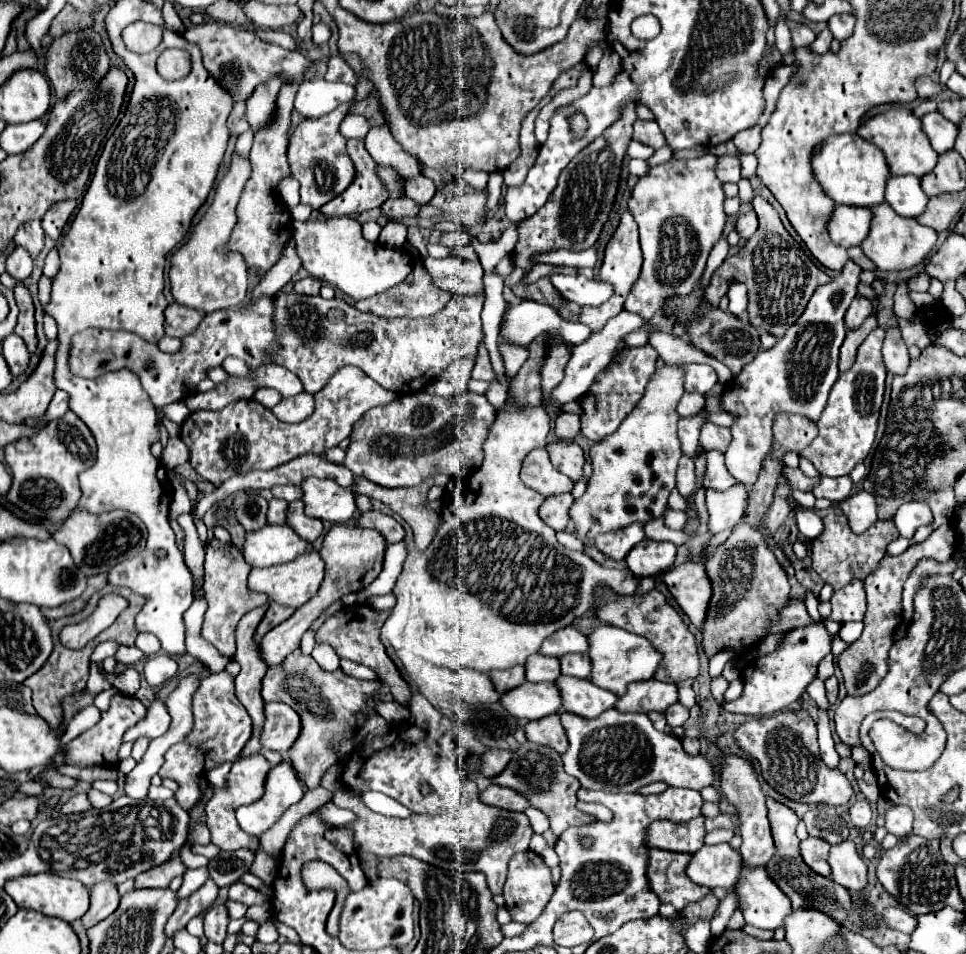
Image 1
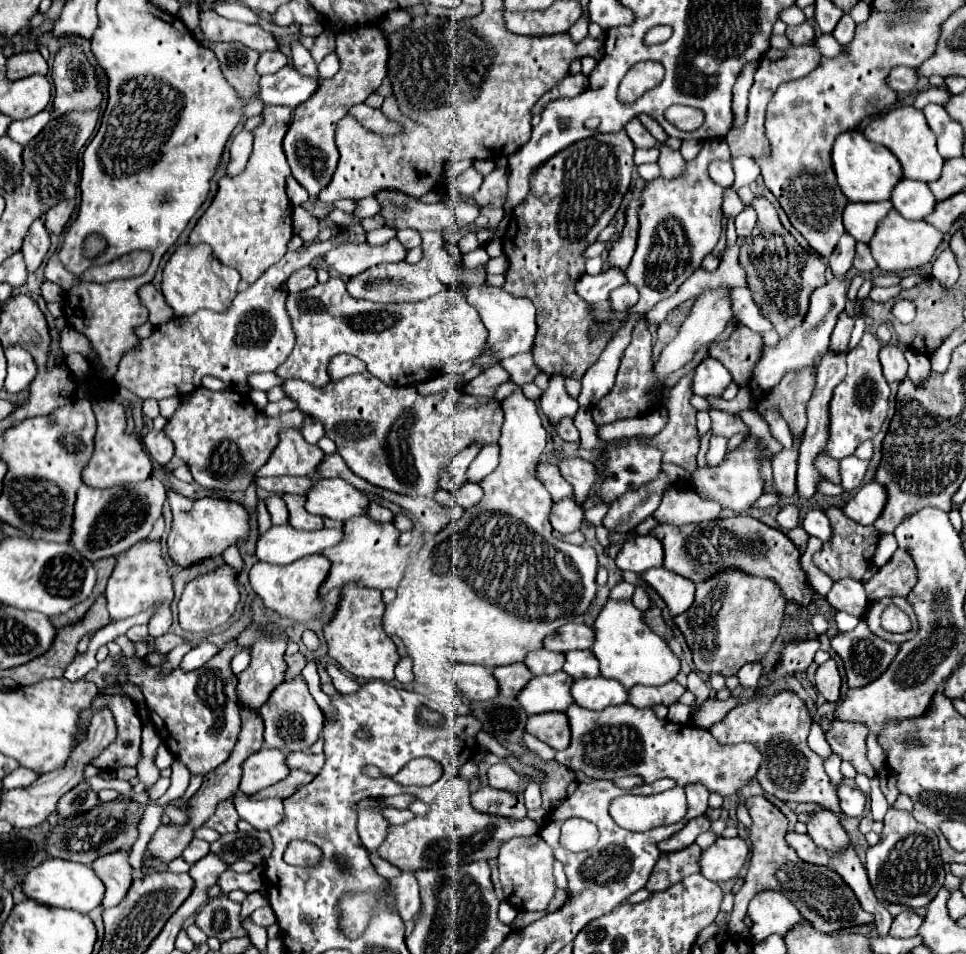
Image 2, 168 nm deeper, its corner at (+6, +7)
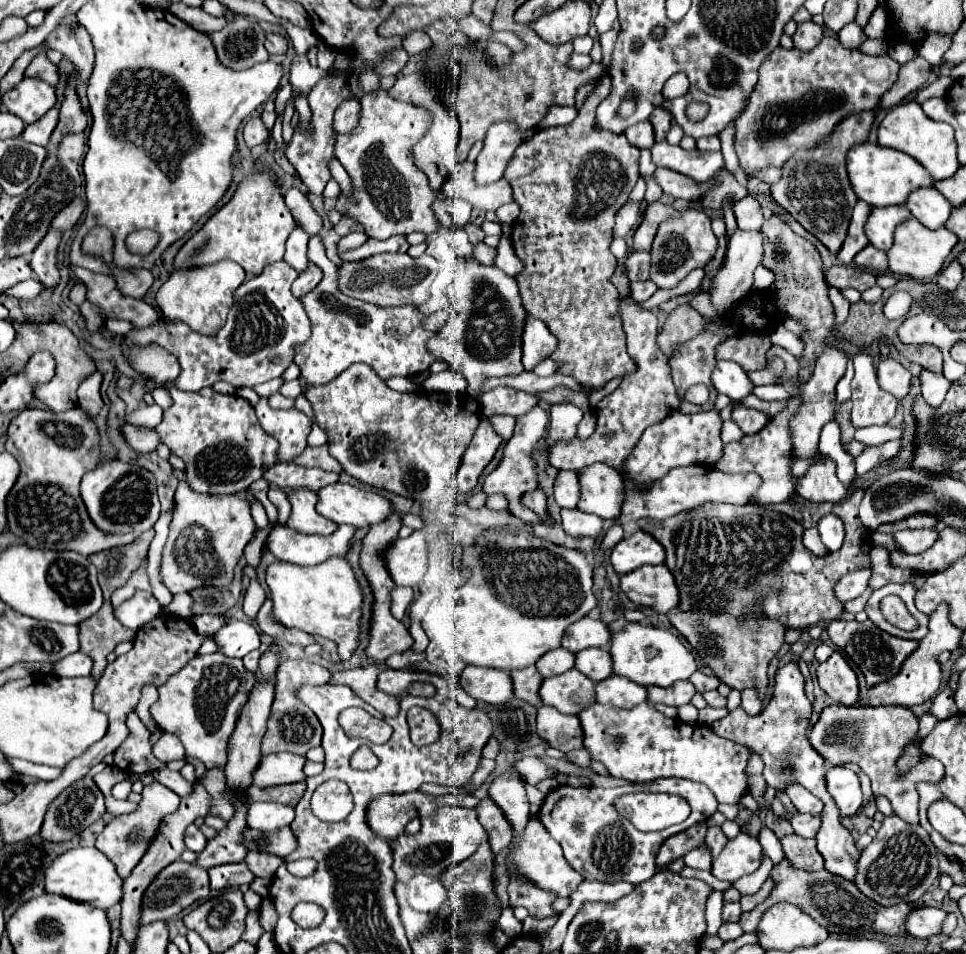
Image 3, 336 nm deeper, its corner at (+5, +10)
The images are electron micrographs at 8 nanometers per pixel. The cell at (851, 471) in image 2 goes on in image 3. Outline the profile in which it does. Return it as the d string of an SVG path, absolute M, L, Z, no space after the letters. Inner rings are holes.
M887 441L883 445L875 445L875 447L867 447L863 451L863 455L857 457L857 475L865 475L867 471L879 467L883 461L895 457L901 451L901 441Z

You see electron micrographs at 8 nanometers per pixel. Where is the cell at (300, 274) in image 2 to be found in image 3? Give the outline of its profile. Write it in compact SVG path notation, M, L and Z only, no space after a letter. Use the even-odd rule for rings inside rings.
M309 265L309 269L303 273L303 275L299 275L297 279L295 279L295 283L293 283L293 295L295 297L303 297L307 291L311 291L313 287L317 287L317 283L323 279L323 273L321 273L321 269L317 267L317 265Z

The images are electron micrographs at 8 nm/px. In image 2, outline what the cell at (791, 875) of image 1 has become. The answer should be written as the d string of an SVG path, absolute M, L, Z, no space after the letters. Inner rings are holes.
M748 796L746 808L752 818L752 826L750 826L752 854L750 854L746 882L740 888L740 892L736 892L734 910L728 916L728 932L732 936L736 932L744 934L742 920L746 916L748 902L760 890L782 892L816 930L826 932L826 934L848 928L848 926L872 922L874 916L860 908L860 902L856 900L854 892L848 888L848 884L842 880L842 876L838 872L832 872L826 866L812 866L796 856L796 852L786 844L788 818L770 800L766 800L764 796Z

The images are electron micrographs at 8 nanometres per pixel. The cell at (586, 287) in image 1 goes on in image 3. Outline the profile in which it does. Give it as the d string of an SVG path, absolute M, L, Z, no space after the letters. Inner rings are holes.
M635 251L625 259L629 281L649 279L649 251Z

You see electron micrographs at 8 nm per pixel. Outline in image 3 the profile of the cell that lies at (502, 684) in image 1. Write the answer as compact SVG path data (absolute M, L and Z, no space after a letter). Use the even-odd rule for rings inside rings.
M527 667L527 669L517 669L509 673L513 679L513 687L515 687L515 697L527 701L533 707L541 705L541 697L537 693L537 689L541 687L541 673L537 671L537 667Z

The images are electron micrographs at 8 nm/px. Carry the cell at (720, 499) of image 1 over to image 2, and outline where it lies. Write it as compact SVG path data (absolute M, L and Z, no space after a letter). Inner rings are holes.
M748 436L748 440L732 450L724 464L716 466L716 468L710 468L710 466L704 466L700 468L698 472L692 472L692 478L690 478L690 486L700 494L704 496L704 500L716 500L724 510L734 510L736 514L748 510L752 506L752 502L758 500L758 496L762 496L762 488L764 488L764 482L762 482L762 476L760 476L760 464L758 464L758 456L764 452L764 446L754 438L754 436Z

